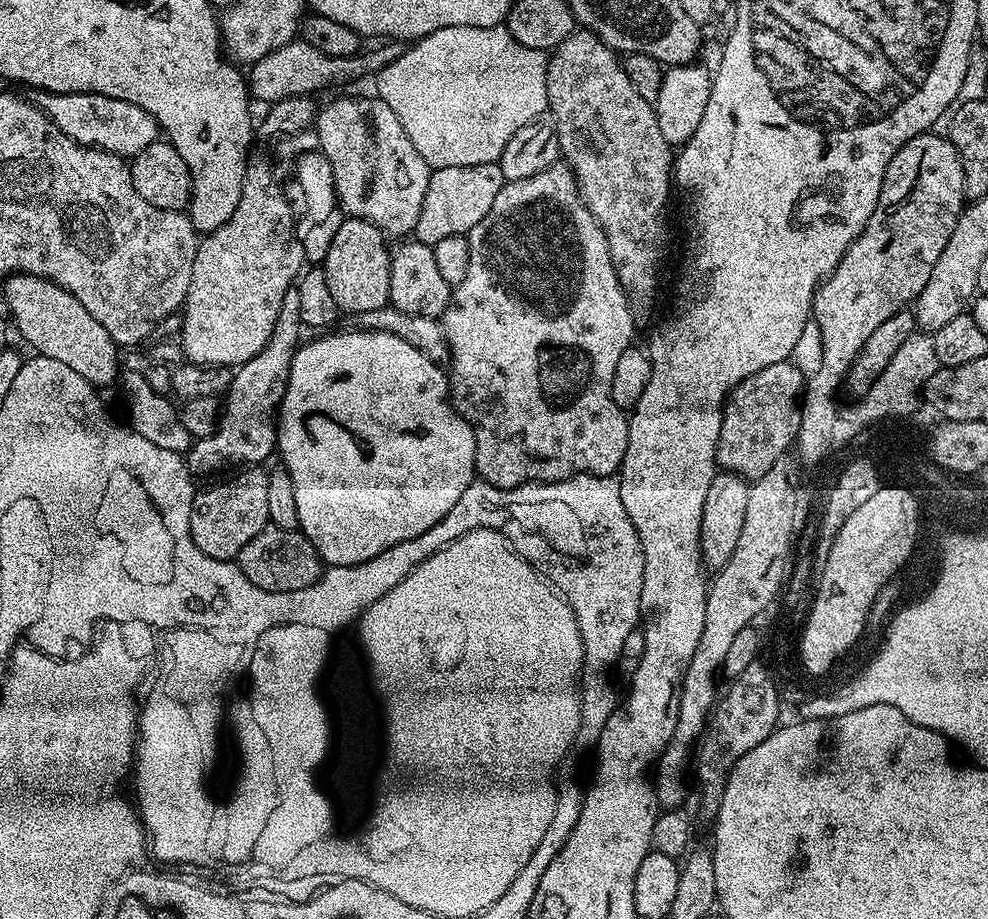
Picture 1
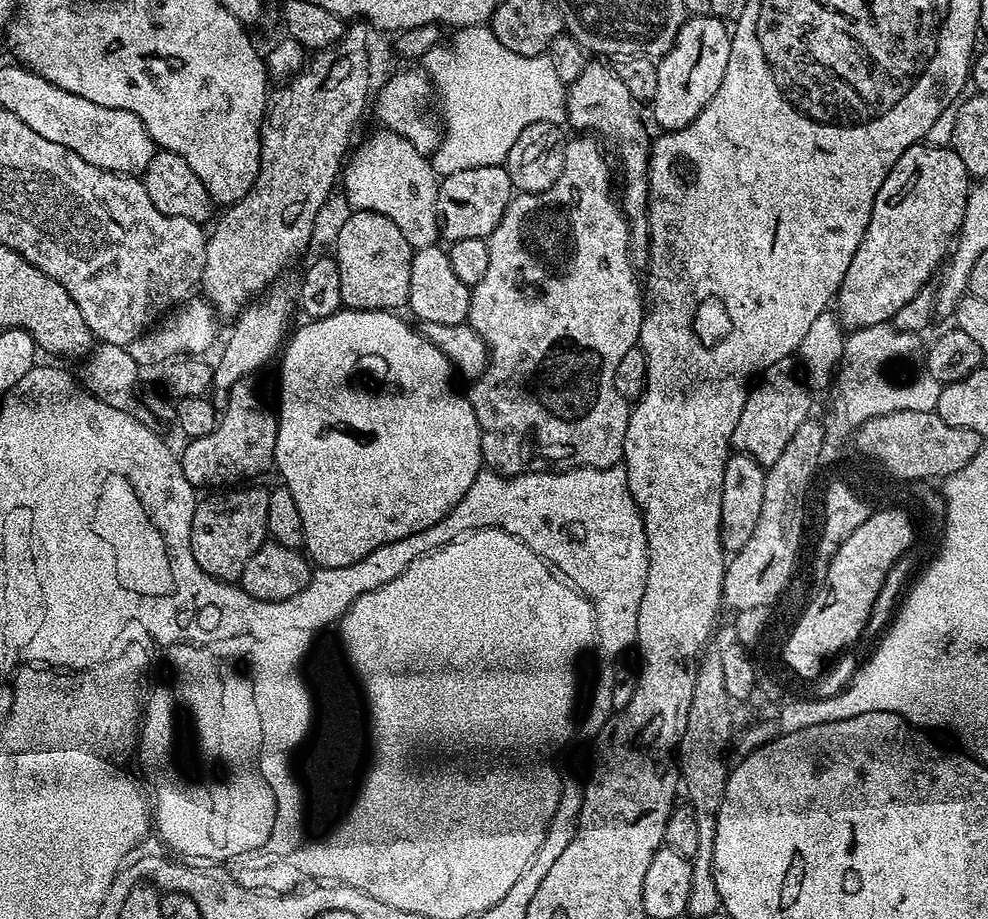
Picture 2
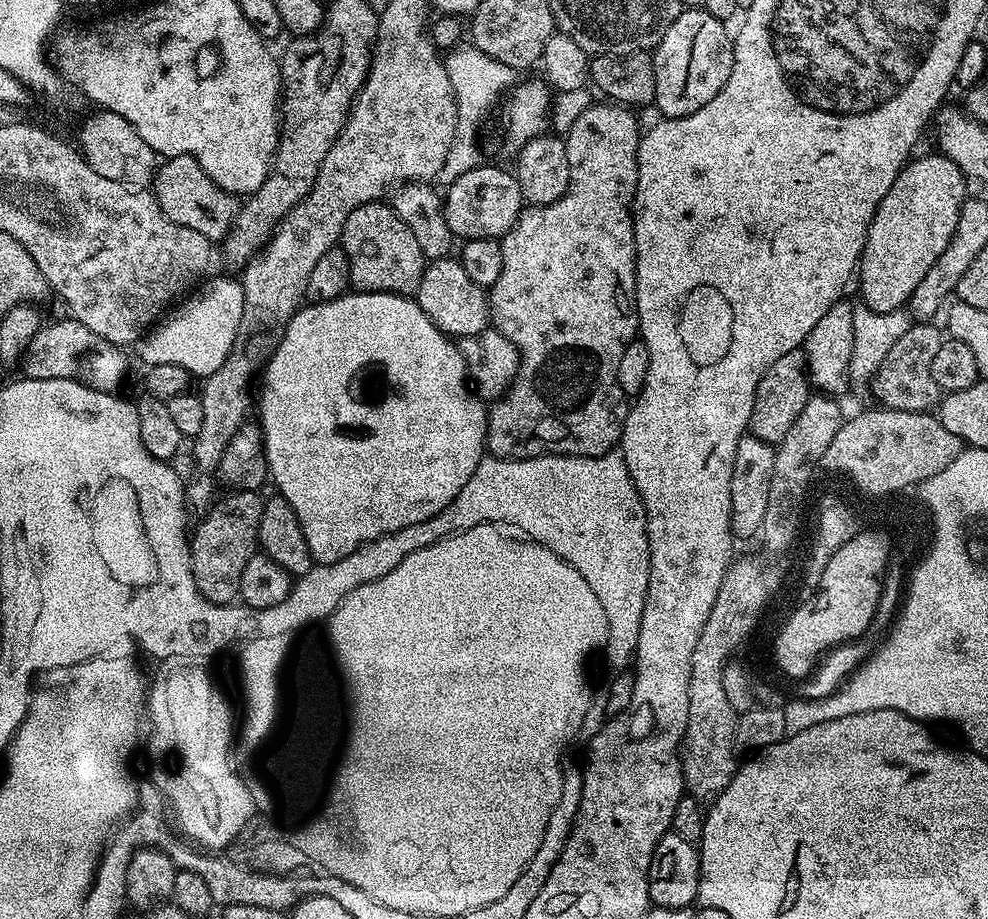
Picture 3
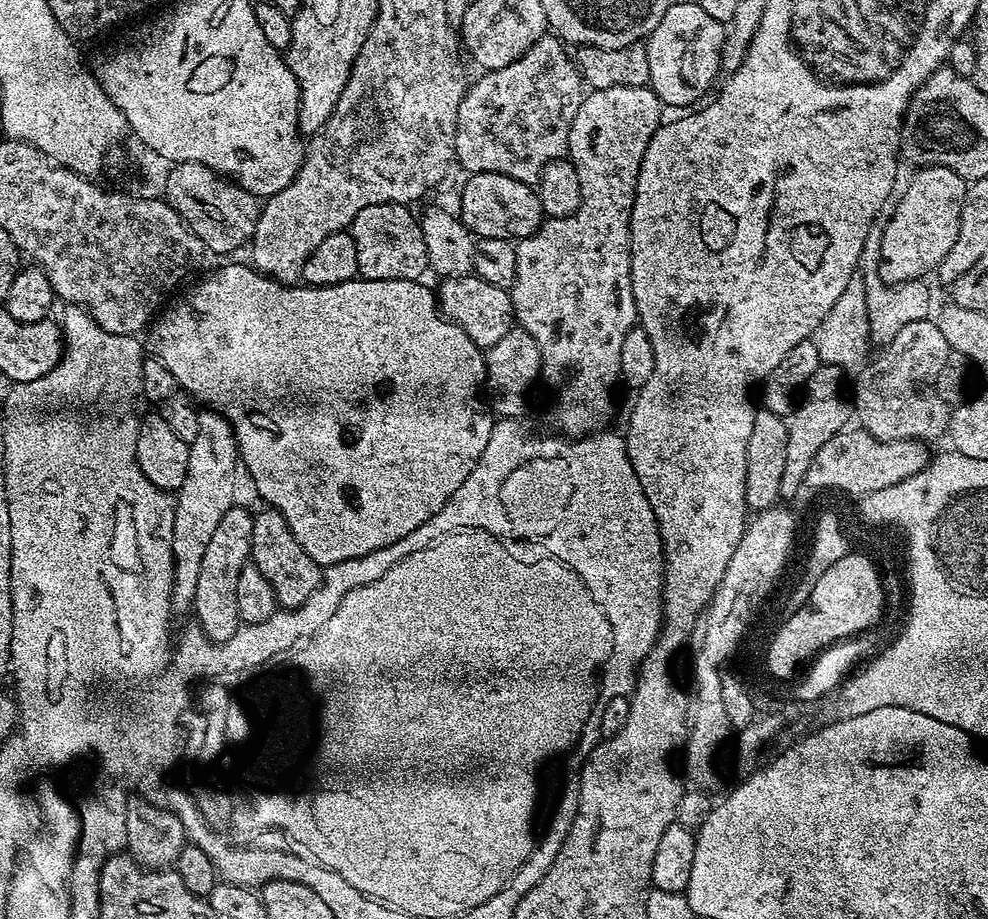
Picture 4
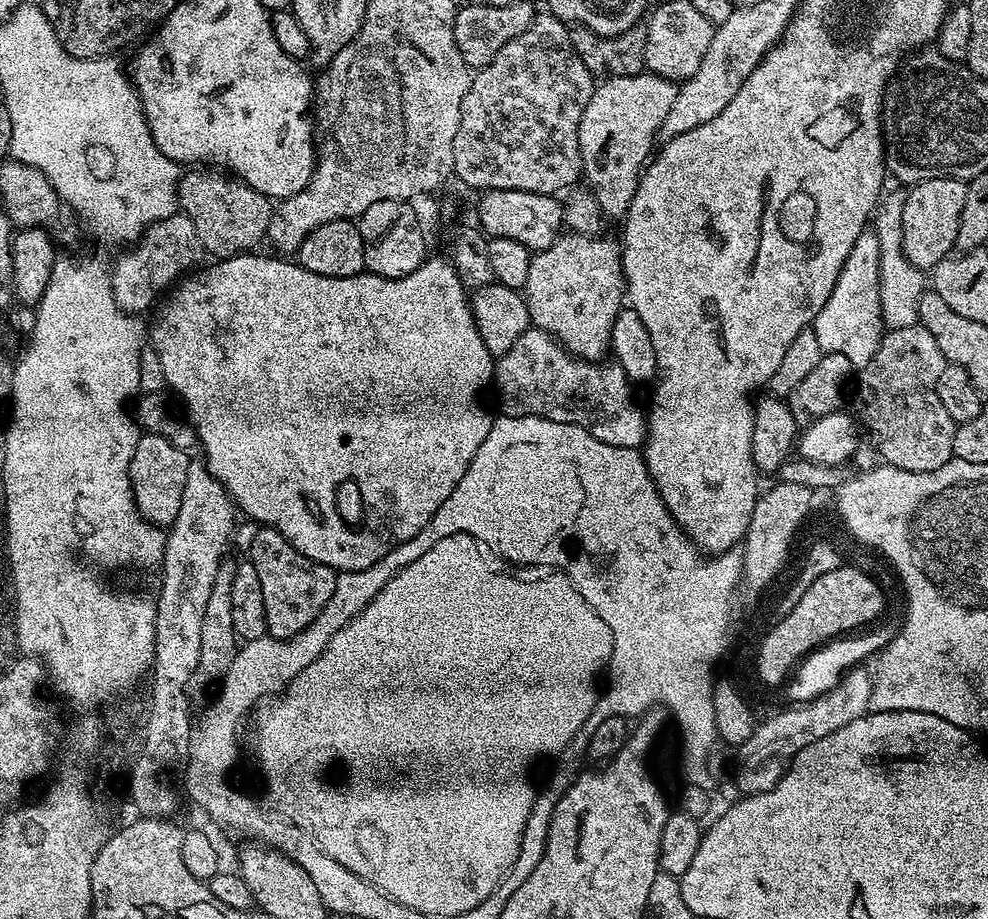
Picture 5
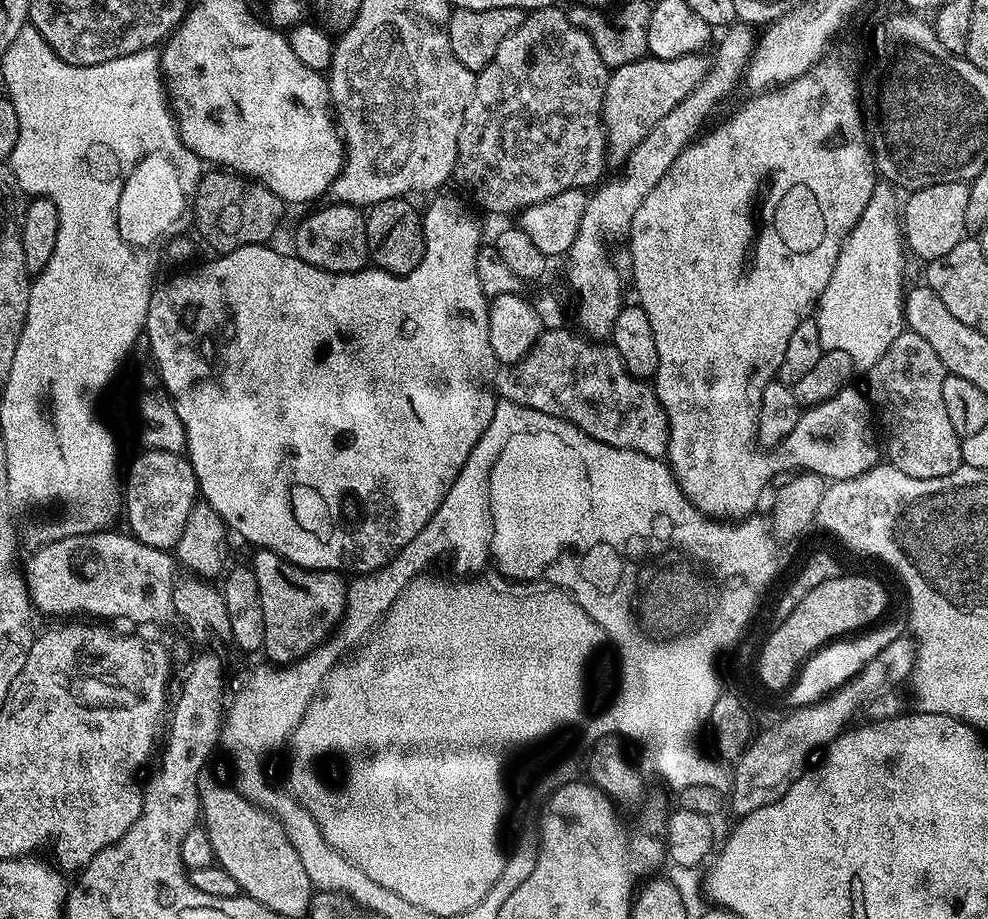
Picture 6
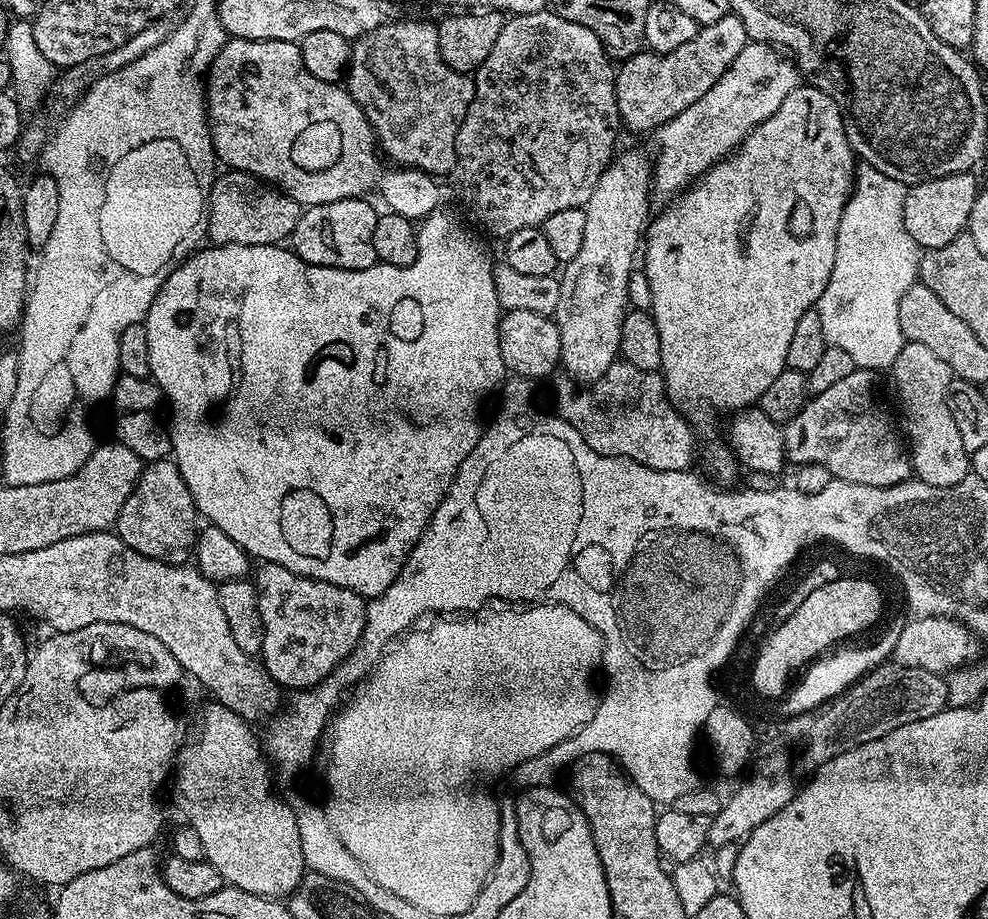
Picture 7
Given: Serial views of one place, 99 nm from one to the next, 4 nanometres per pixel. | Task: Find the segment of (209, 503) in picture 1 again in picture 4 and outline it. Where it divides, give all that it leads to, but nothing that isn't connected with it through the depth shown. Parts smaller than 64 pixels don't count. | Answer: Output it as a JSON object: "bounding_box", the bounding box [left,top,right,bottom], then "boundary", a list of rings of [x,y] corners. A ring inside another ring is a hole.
{"bounding_box":[191,506,254,642],"boundary":[[[233,506],[226,510],[226,514],[222,514],[222,522],[218,522],[218,527],[206,546],[198,574],[198,587],[194,590],[191,611],[196,612],[195,623],[215,642],[226,641],[242,627],[238,614],[238,578],[250,563],[254,522],[253,513],[240,507]]]}

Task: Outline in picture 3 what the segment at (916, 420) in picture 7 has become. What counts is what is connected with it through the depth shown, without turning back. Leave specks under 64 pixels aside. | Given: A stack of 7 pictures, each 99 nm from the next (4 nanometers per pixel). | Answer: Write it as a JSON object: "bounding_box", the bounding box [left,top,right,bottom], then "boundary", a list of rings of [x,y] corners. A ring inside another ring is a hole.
{"bounding_box":[871,322,944,412],"boundary":[[[916,322],[907,327],[892,348],[887,352],[879,369],[871,377],[872,392],[879,405],[886,408],[900,409],[903,412],[925,412],[931,411],[941,399],[942,393],[940,387],[934,382],[933,362],[935,355],[944,339],[943,331],[936,328],[936,324],[932,322]]]}

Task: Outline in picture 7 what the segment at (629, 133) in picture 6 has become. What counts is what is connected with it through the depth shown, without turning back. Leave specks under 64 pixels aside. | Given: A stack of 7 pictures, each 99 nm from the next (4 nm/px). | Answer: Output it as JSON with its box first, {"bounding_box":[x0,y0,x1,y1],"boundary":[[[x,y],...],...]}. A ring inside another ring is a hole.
{"bounding_box":[616,14,749,133],"boundary":[[[729,14],[718,18],[718,22],[703,25],[694,34],[694,38],[690,38],[690,42],[678,46],[678,50],[661,53],[641,50],[630,59],[623,61],[616,74],[616,97],[618,98],[621,125],[627,131],[629,128],[632,132],[649,131],[648,133],[651,133],[666,122],[670,122],[670,118],[682,114],[682,110],[686,110],[686,106],[694,106],[694,102],[698,102],[698,98],[702,98],[702,94],[706,94],[706,90],[710,90],[710,86],[714,86],[714,82],[718,82],[718,78],[722,78],[722,74],[726,74],[730,62],[734,62],[734,58],[738,58],[738,54],[742,54],[742,50],[749,43],[742,18]]]}

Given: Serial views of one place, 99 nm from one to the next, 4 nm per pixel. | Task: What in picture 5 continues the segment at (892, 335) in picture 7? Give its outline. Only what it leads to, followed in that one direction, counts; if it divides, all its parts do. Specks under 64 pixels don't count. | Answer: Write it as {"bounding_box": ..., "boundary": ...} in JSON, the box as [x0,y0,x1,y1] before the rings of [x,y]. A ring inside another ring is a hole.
{"bounding_box":[810,230,886,369],"boundary":[[[872,230],[864,231],[858,242],[854,242],[854,250],[850,250],[850,258],[846,258],[830,298],[826,298],[826,306],[818,310],[810,326],[818,334],[818,346],[824,352],[850,358],[853,369],[863,368],[874,358],[886,327],[879,302],[879,244]]]}

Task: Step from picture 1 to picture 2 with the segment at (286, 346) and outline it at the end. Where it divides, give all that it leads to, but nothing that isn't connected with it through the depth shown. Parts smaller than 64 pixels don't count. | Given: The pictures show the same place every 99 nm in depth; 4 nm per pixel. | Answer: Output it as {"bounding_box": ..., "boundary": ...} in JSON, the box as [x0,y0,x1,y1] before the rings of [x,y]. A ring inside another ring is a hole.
{"bounding_box":[179,382,278,490],"boundary":[[[241,382],[233,386],[233,388],[227,389],[226,396],[228,396],[228,401],[225,402],[224,408],[222,404],[222,411],[219,413],[216,429],[214,429],[214,431],[212,431],[210,434],[206,434],[205,436],[198,438],[197,440],[188,440],[187,443],[185,443],[186,446],[184,448],[184,452],[181,451],[179,453],[180,465],[182,466],[182,474],[186,474],[186,482],[190,482],[193,488],[197,490],[203,489],[203,484],[216,484],[212,486],[232,486],[237,482],[248,482],[251,481],[248,480],[251,478],[251,476],[260,476],[264,471],[267,470],[267,468],[271,469],[273,465],[275,465],[276,443],[278,442],[278,422],[276,421],[277,413],[273,411],[273,409],[271,412],[271,410],[268,409],[262,401],[260,401],[259,394],[256,393],[250,385],[251,383]]]}

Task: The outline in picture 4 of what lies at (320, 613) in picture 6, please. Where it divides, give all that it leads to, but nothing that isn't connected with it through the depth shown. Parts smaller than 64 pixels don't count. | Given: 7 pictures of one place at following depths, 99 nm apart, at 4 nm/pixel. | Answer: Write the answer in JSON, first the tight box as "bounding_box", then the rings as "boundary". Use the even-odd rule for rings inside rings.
{"bounding_box":[251,506,322,609],"boundary":[[[267,506],[261,509],[261,512],[257,511],[252,518],[254,534],[251,563],[255,564],[258,570],[262,570],[262,575],[270,582],[270,586],[274,586],[276,602],[281,609],[300,608],[306,598],[310,598],[310,594],[318,590],[322,575],[321,565],[316,564],[314,558],[306,554],[306,550],[302,550],[302,542],[294,538],[294,530],[290,530],[286,518],[282,518],[278,509]]]}

